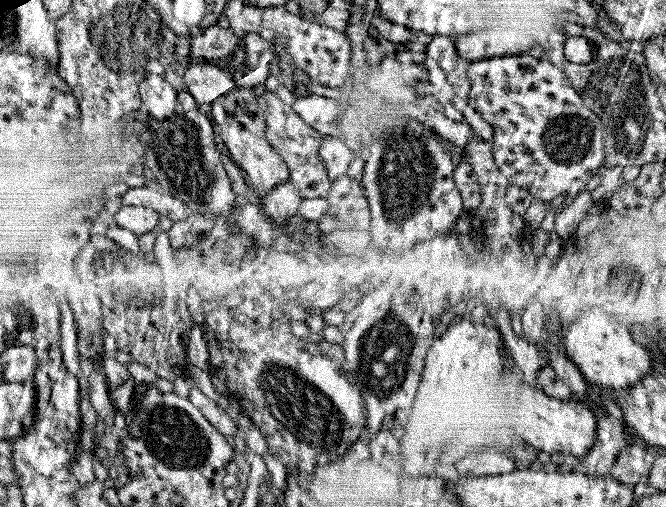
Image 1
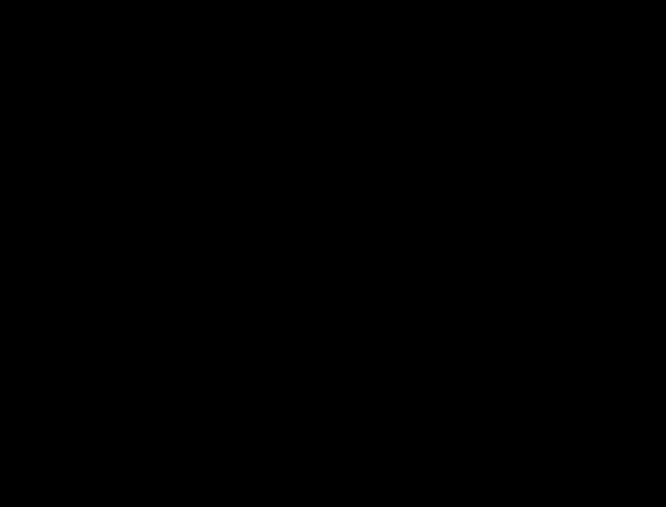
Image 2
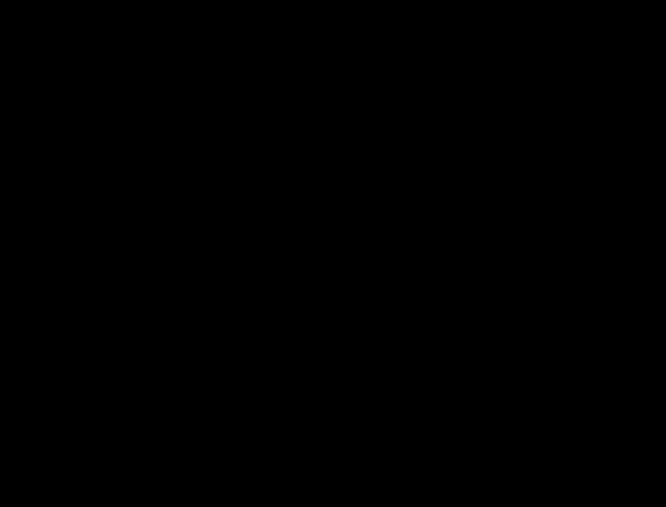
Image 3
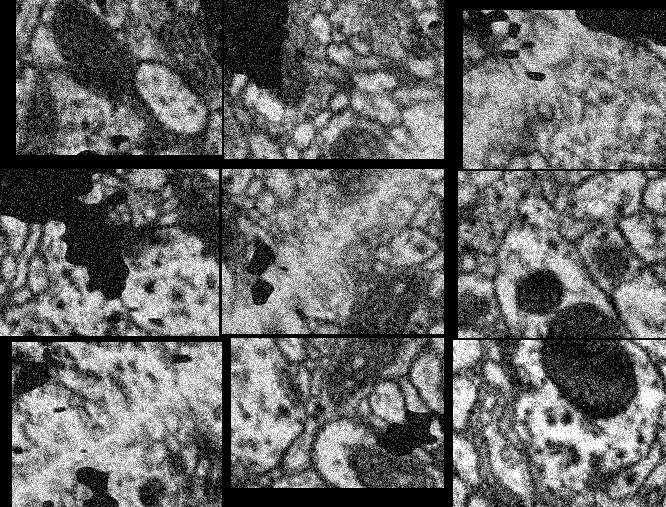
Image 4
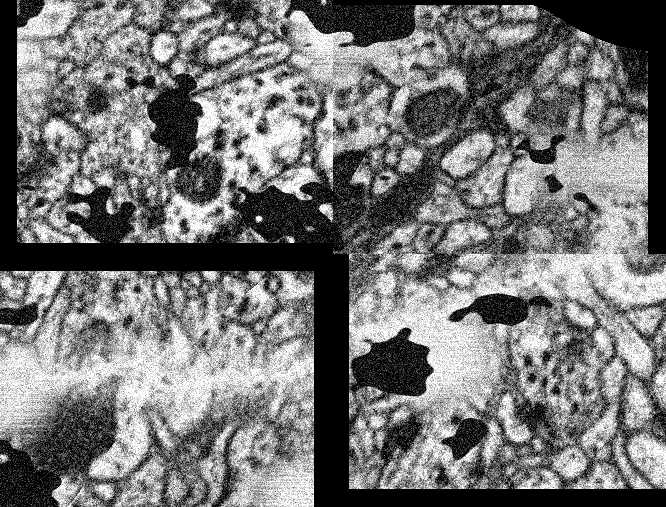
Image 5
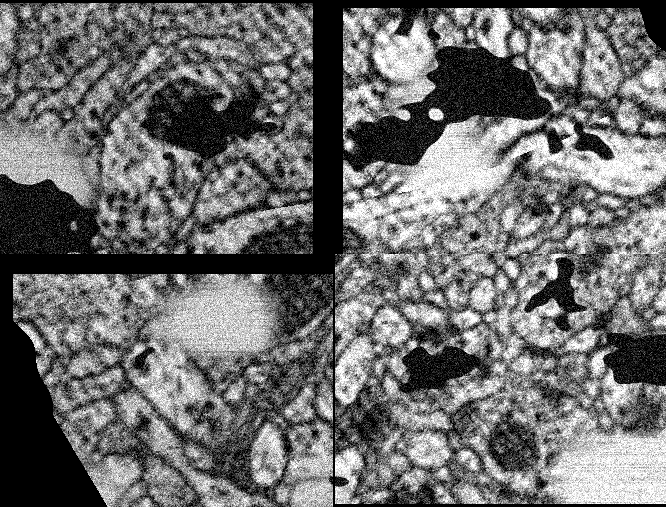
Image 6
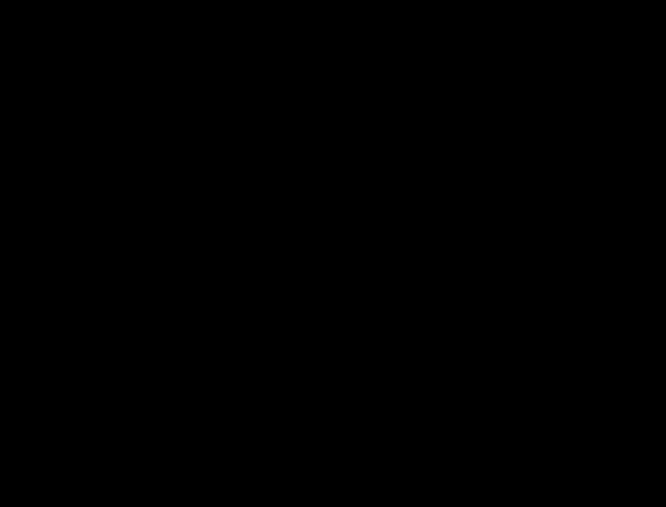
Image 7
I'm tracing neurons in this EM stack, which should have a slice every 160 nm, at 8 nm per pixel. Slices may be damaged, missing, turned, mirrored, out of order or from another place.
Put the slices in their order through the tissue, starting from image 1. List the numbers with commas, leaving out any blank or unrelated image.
1, 6, 5, 4

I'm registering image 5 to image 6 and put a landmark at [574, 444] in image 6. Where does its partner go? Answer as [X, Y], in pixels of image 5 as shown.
[588, 425]

